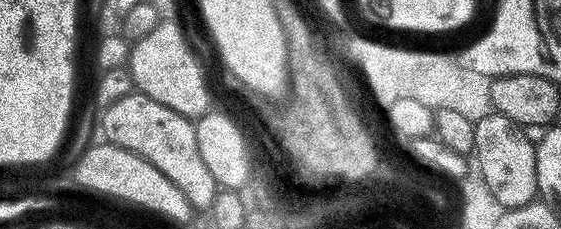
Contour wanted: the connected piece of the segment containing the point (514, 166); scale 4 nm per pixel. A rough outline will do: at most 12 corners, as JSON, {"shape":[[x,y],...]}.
{"shape":[[490,111],[474,122],[485,188],[502,210],[536,200],[537,151]]}

